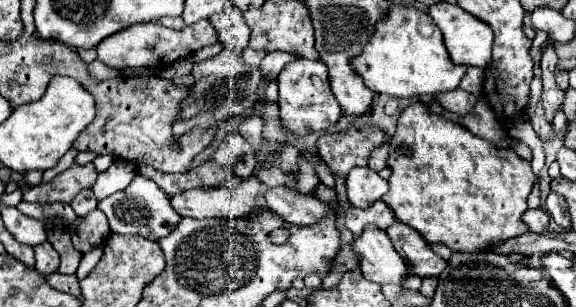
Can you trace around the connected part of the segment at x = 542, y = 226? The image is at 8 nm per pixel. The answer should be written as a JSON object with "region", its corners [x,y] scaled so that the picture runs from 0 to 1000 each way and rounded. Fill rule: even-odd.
{"region":[[[918,681],[908,694],[908,720],[925,759],[946,759],[953,739],[953,694],[946,681]]]}

